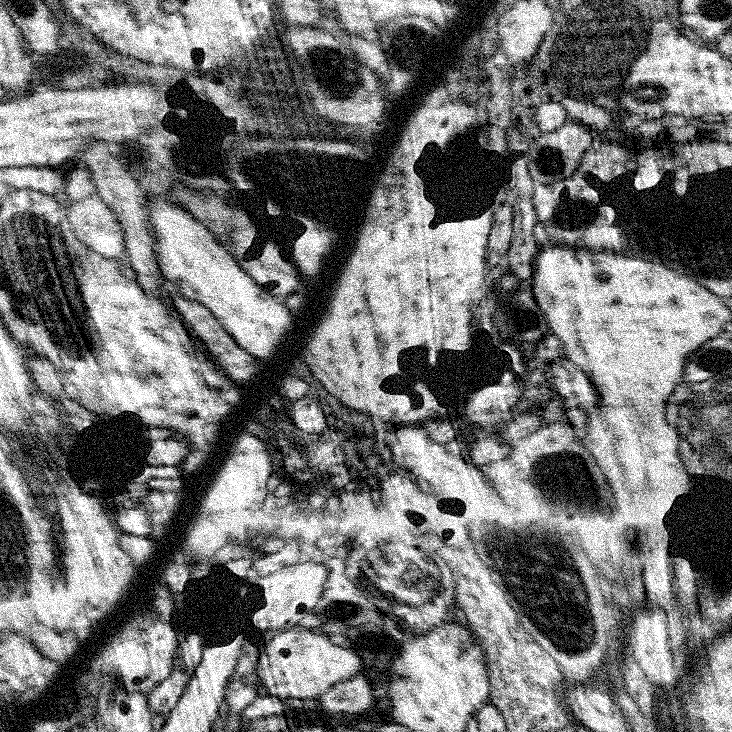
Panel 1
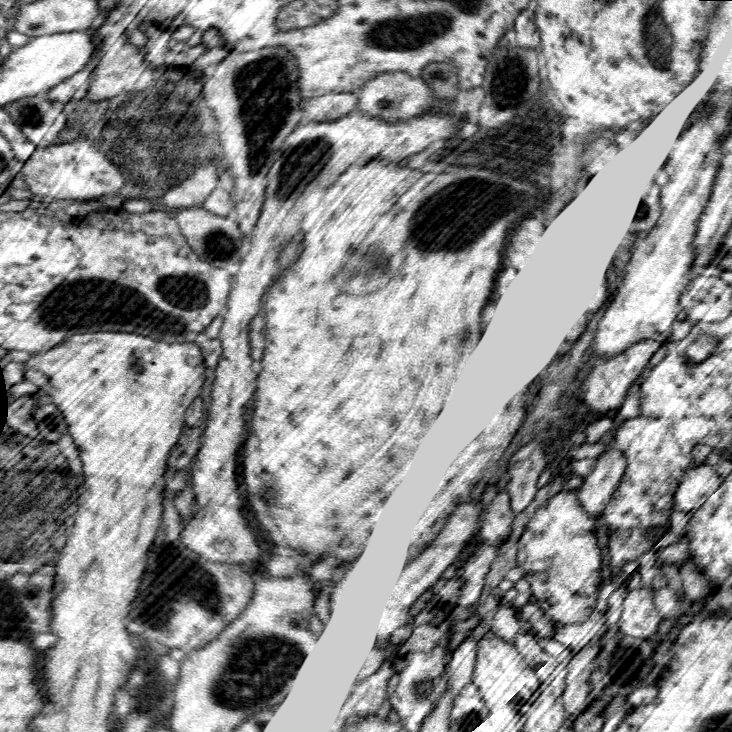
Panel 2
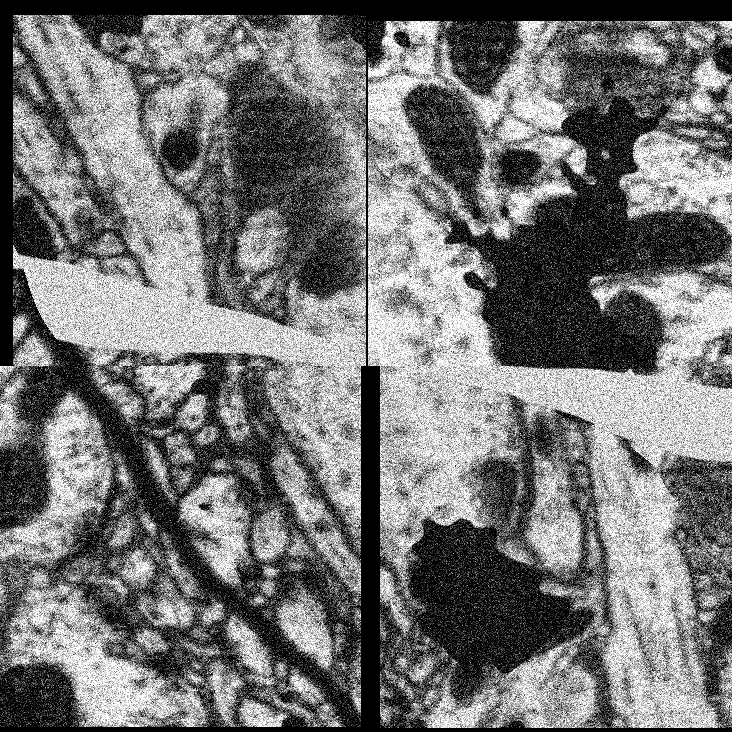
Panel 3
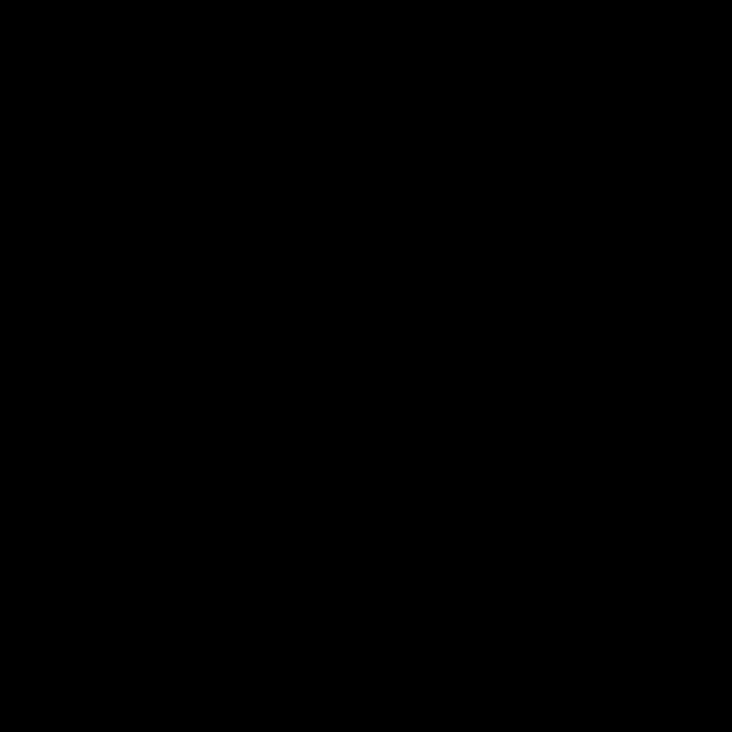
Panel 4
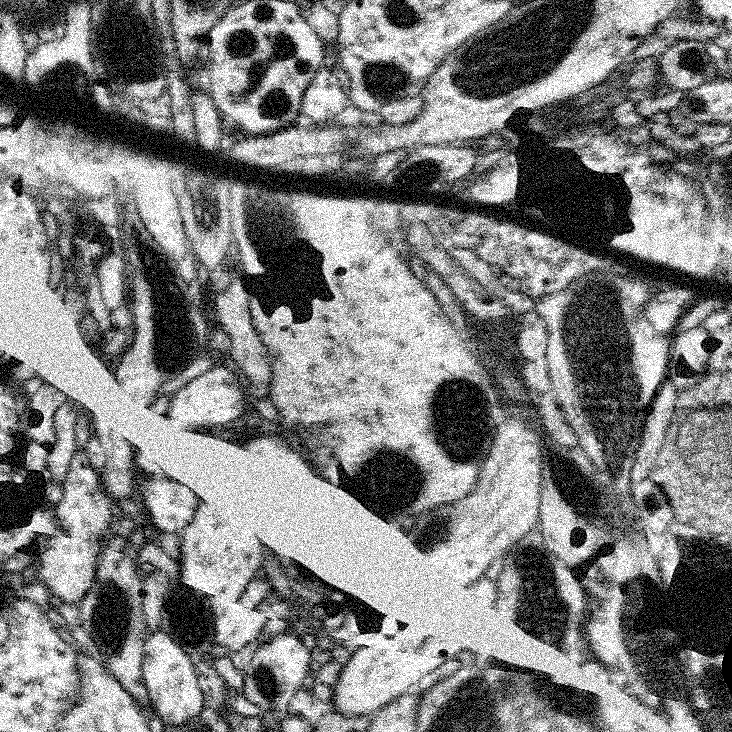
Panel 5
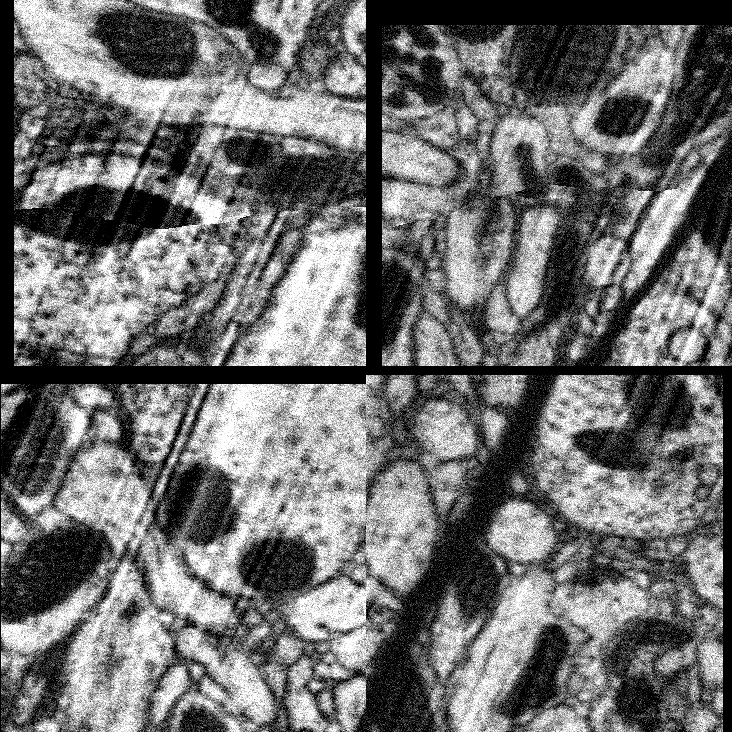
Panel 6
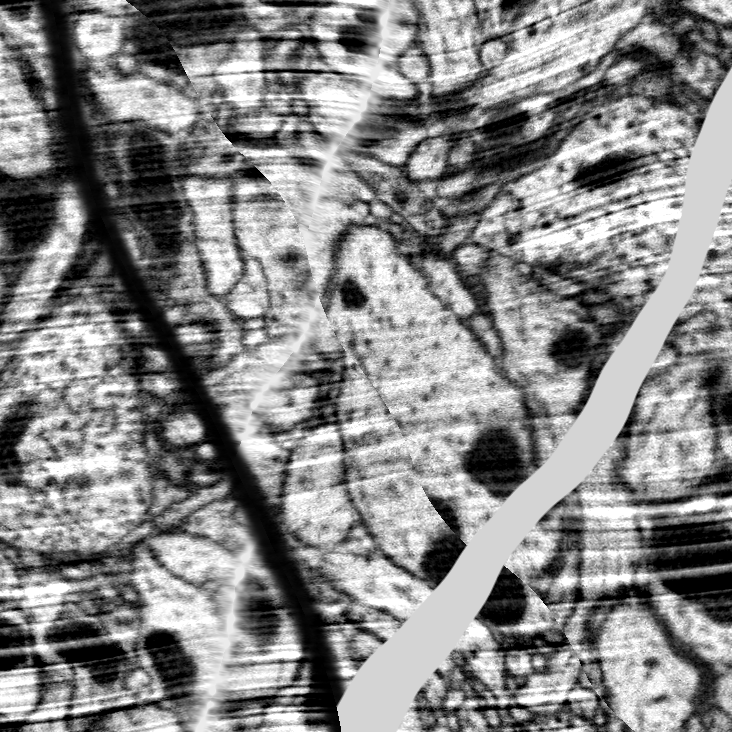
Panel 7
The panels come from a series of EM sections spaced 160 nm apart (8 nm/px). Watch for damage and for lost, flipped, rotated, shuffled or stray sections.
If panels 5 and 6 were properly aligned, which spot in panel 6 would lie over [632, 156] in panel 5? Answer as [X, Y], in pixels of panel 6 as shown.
[37, 169]

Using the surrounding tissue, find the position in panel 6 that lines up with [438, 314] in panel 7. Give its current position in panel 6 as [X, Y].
[269, 341]

